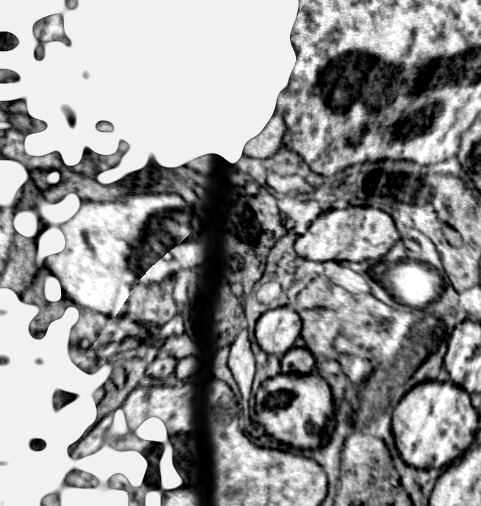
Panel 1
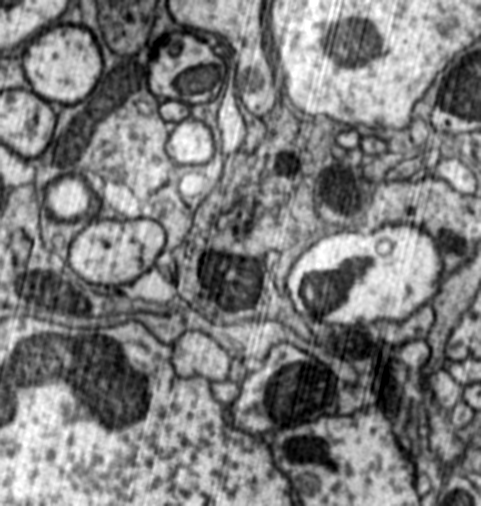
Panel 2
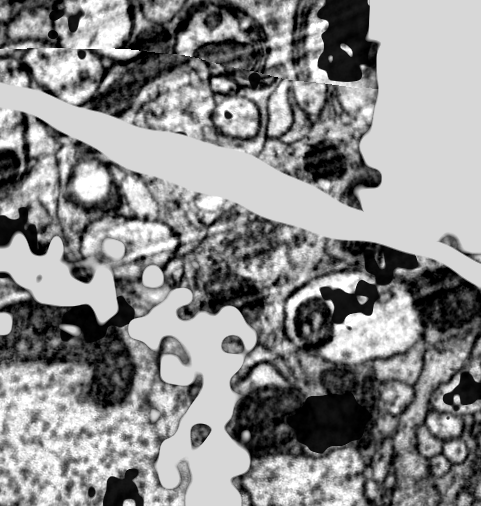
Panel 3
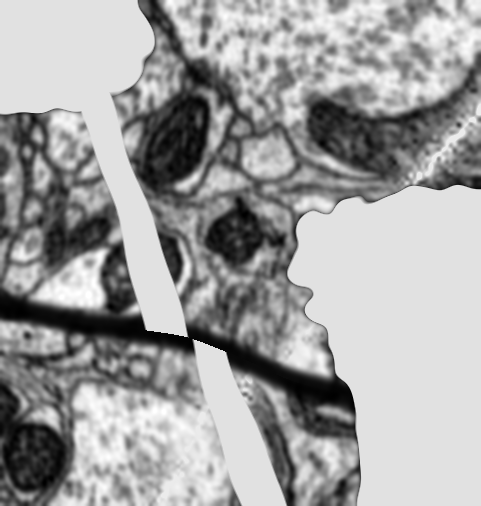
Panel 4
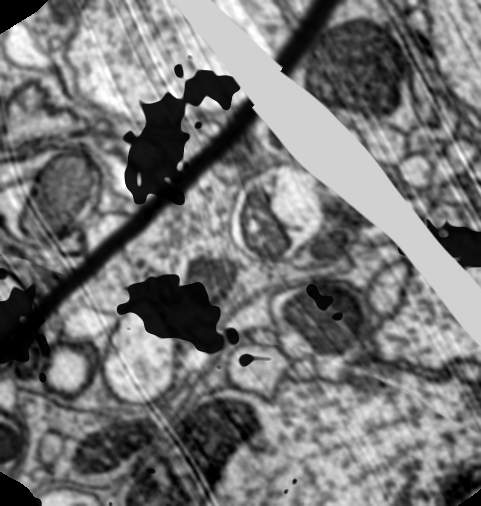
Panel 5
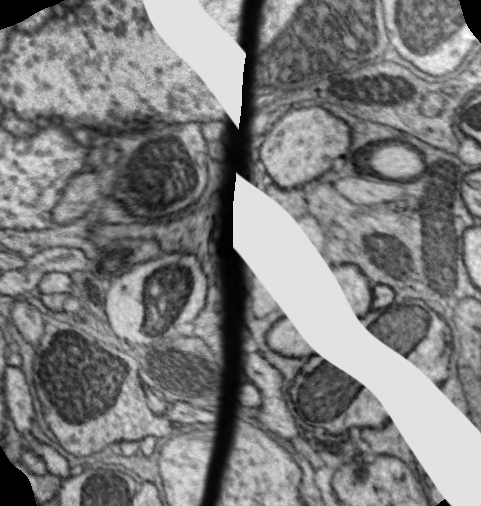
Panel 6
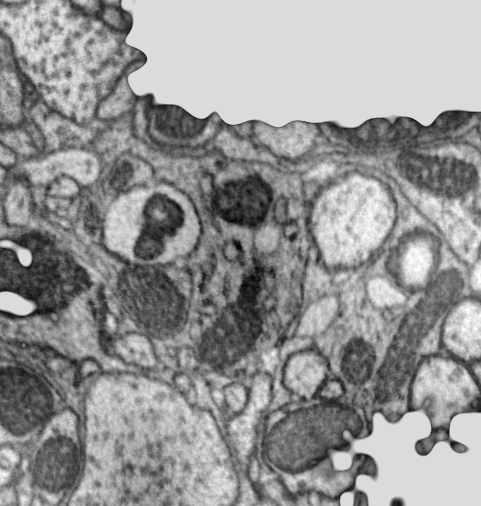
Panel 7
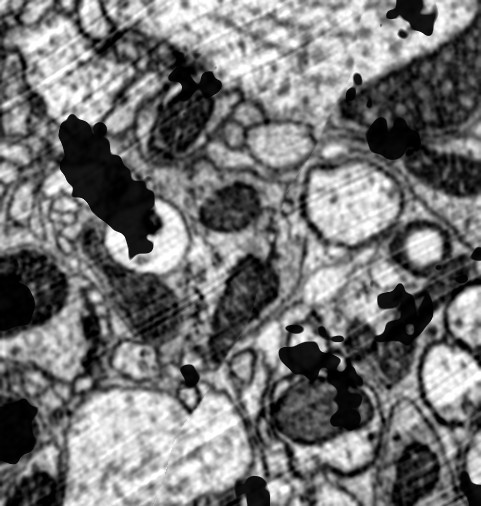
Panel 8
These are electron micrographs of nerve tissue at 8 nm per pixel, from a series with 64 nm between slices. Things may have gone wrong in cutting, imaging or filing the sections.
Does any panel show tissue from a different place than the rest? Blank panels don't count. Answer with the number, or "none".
none

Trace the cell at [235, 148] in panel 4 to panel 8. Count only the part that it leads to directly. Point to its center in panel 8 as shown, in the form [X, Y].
[234, 135]

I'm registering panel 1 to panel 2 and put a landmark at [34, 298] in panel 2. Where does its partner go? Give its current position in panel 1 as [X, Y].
[421, 182]

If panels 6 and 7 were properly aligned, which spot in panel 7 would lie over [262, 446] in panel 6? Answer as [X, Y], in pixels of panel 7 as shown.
[217, 457]

